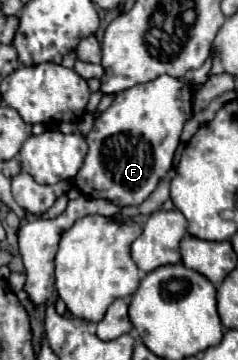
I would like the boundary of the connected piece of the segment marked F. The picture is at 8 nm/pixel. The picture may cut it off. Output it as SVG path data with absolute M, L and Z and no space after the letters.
M160 76L152 82L132 86L124 92L120 92L110 108L94 122L92 132L86 136L88 142L88 156L84 160L84 166L74 178L76 188L90 196L90 198L104 198L110 200L116 206L140 206L158 186L160 178L166 176L166 172L172 166L174 152L180 144L180 134L184 124L192 118L192 90L186 82L172 78L172 76Z

